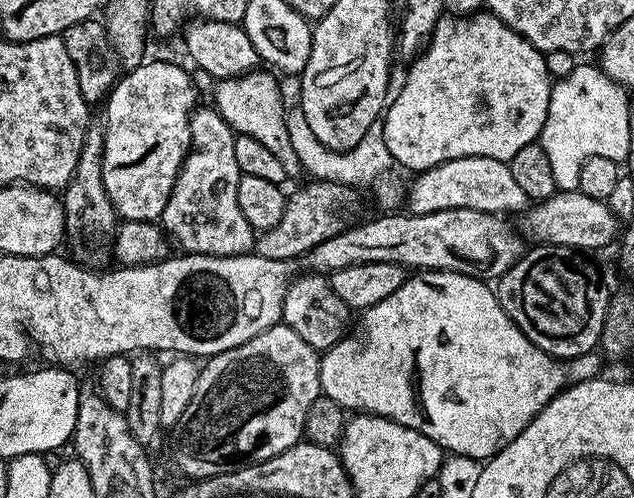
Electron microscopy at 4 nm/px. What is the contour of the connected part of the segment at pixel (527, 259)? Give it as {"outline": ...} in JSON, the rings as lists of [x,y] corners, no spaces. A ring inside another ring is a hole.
{"outline":[[[539,243],[531,252],[530,249],[523,251],[522,257],[497,281],[496,291],[498,301],[512,322],[516,322],[519,330],[550,356],[569,362],[599,347],[612,292],[602,285],[602,276],[598,273],[597,266],[581,251],[561,248],[558,244]]]}

